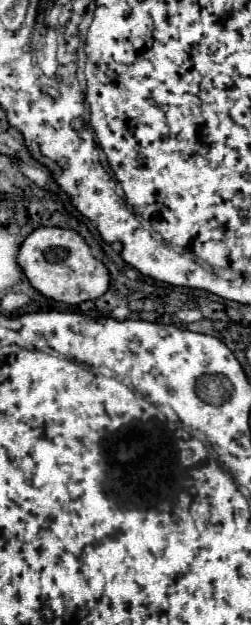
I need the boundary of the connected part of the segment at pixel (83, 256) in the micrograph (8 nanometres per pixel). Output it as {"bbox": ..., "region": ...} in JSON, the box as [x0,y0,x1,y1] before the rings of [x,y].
{"bbox":[17,228,109,304],"region":[[[37,228],[33,230],[21,244],[17,264],[27,276],[29,284],[55,302],[63,304],[79,304],[85,300],[95,300],[103,296],[109,288],[109,272],[107,268],[93,258],[85,240],[65,228]]]}

